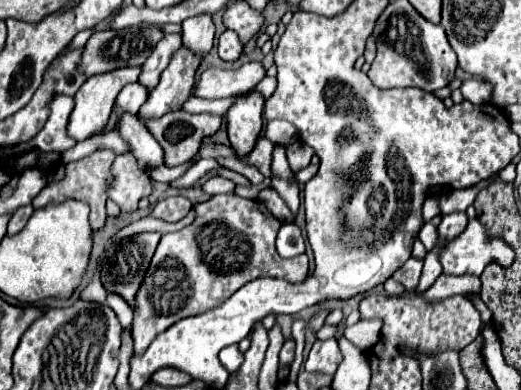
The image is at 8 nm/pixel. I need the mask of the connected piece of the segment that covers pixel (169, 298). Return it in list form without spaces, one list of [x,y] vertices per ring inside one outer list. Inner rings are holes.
[[[216,195],[198,203],[194,223],[182,231],[162,235],[158,243],[144,283],[136,295],[132,325],[134,351],[138,355],[144,353],[154,335],[166,331],[174,321],[216,307],[216,299],[212,297],[212,281],[216,277],[222,281],[224,299],[258,277],[278,277],[290,283],[302,283],[308,275],[308,257],[298,255],[282,259],[278,255],[274,241],[280,227],[282,223],[262,201],[250,201],[236,195]]]

